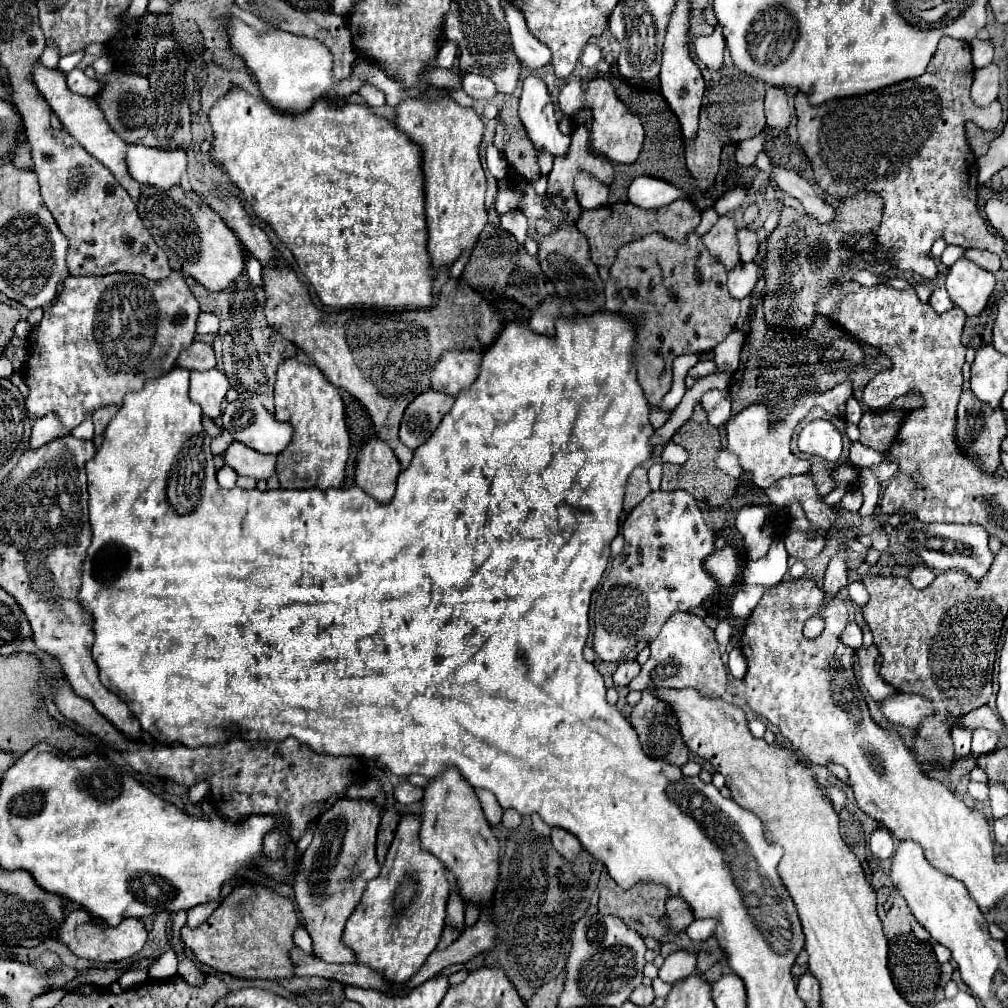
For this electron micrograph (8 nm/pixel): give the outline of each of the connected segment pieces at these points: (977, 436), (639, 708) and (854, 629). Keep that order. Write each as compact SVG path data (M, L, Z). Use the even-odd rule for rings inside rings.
M965 389L959 399L959 409L957 409L957 443L965 453L981 457L981 469L987 473L995 473L999 463L1001 463L1001 441L1007 435L1007 419L1001 407L993 409L991 405L985 405L983 401L977 401L973 397L971 389Z
M643 691L643 697L633 707L629 721L649 757L663 759L677 767L689 761L689 749L681 741L673 713L649 691Z
M849 623L845 627L845 631L841 633L841 641L847 647L851 647L851 649L859 649L863 645L863 631L861 631L861 627L857 623Z

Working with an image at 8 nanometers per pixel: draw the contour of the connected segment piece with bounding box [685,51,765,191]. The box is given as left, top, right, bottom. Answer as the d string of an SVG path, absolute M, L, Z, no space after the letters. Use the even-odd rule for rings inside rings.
M725 51L723 67L713 71L707 69L699 61L699 69L705 79L705 97L701 105L699 115L699 129L691 143L687 143L687 169L689 173L699 181L699 187L705 191L713 185L715 173L719 171L719 155L721 147L725 143L741 143L745 139L751 139L759 135L765 129L765 113L763 113L763 95L765 95L765 83L761 79L749 77L747 73L741 73L729 57L729 51Z

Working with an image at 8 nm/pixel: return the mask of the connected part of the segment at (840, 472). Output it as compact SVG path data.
M847 461L847 463L843 463L841 467L835 469L835 479L839 481L839 487L847 487L847 485L851 485L853 481L857 481L857 471L855 471L855 467Z

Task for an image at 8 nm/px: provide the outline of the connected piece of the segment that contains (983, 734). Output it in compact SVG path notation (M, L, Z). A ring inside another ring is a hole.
M977 729L973 733L973 753L989 753L997 747L997 733L989 731L989 729Z

